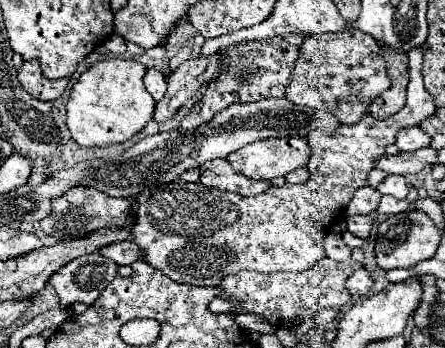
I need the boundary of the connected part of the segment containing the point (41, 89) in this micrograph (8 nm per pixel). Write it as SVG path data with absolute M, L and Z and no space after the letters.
M25 60L23 66L19 68L17 78L23 84L23 88L39 100L57 100L57 98L61 98L61 94L65 92L67 84L69 84L69 78L59 78L59 80L43 78L41 66L35 60Z

